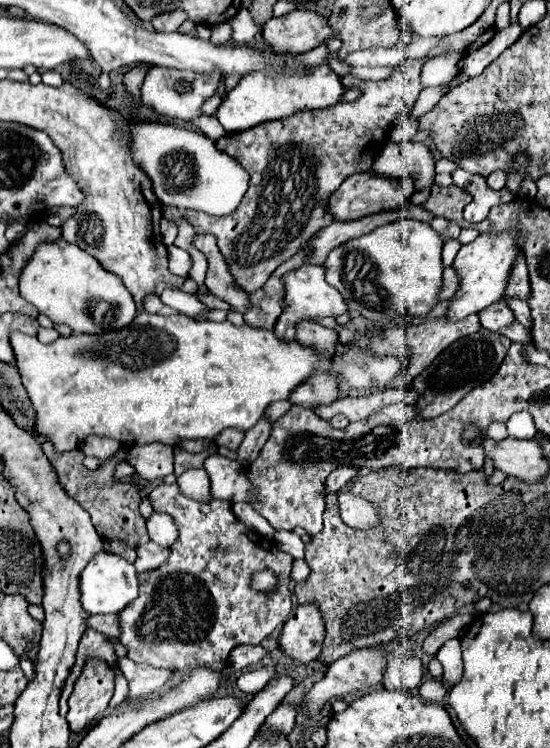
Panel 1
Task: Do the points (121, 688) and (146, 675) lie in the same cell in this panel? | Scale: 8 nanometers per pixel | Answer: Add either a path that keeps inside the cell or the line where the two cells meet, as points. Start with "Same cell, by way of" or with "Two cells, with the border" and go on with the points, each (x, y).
Two cells, with the border (116, 666), (124, 673), (124, 676), (127, 678), (129, 684), (129, 699)

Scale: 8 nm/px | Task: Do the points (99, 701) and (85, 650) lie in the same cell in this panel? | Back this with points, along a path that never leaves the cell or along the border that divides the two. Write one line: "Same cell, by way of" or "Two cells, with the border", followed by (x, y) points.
Two cells, with the border (64, 716), (68, 712), (68, 700), (73, 692), (74, 684), (82, 673), (88, 658), (102, 659), (102, 662), (107, 662), (112, 667)

